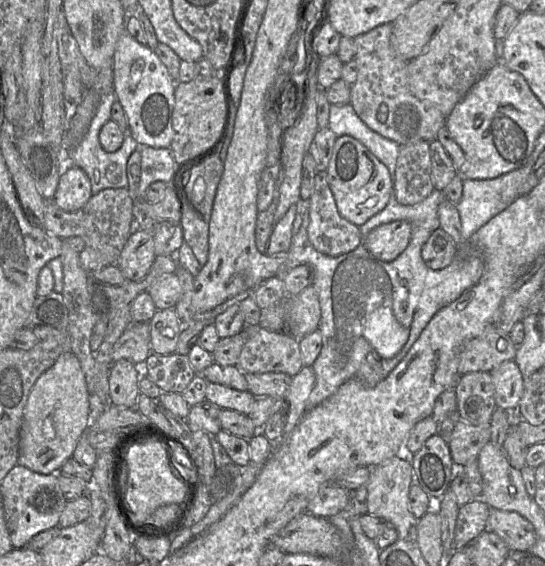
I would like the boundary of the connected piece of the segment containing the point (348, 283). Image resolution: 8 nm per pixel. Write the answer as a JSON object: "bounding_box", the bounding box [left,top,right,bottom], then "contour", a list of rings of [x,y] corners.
{"bounding_box":[286,189,485,412],"contour":[[[434,189],[431,195],[421,203],[405,206],[399,204],[394,193],[392,193],[387,206],[359,227],[362,237],[365,238],[375,228],[395,221],[406,221],[411,225],[411,238],[407,248],[391,262],[384,262],[375,258],[363,244],[349,253],[335,257],[318,252],[309,242],[307,235],[310,219],[309,210],[305,210],[305,214],[302,215],[303,220],[298,232],[294,233],[292,230],[286,270],[291,270],[302,264],[312,268],[313,279],[311,285],[317,291],[321,308],[318,330],[322,335],[322,349],[311,365],[316,381],[306,403],[306,412],[333,395],[343,383],[350,379],[356,379],[369,387],[373,387],[384,380],[405,357],[432,317],[481,279],[485,271],[484,257],[478,246],[469,241],[465,241],[458,246],[456,258],[442,270],[430,269],[422,259],[422,247],[431,234],[440,228],[438,208],[444,199],[443,192]]]}

